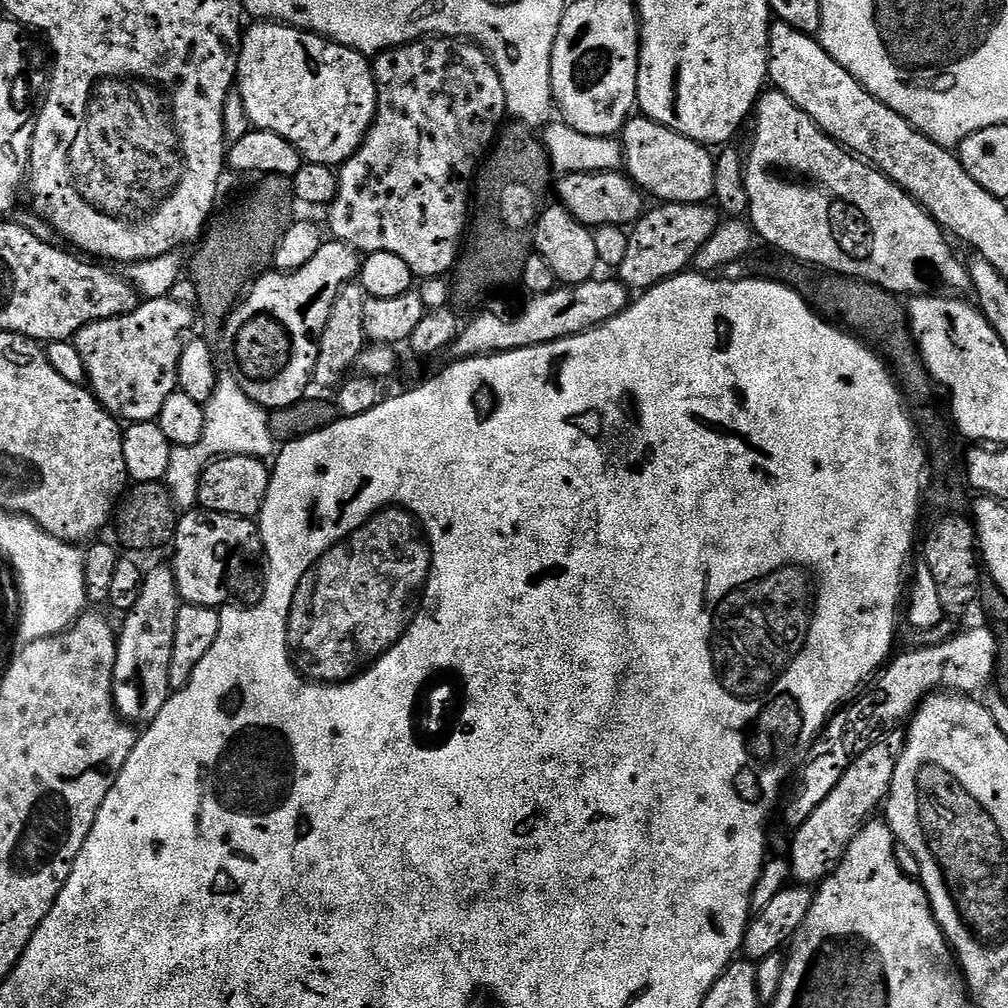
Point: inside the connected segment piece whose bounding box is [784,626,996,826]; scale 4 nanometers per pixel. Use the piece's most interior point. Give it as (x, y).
(965, 665)

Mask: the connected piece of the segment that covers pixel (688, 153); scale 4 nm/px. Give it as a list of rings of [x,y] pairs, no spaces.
[[[647,118],[629,119],[624,125],[622,143],[624,145],[624,168],[630,170],[630,179],[637,188],[649,197],[657,196],[657,201],[666,204],[702,204],[716,195],[716,160],[705,145],[694,142],[666,126]]]

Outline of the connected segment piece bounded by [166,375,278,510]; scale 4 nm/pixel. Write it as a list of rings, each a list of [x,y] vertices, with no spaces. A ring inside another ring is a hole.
[[[221,375],[217,379],[216,390],[208,400],[204,413],[208,429],[204,431],[202,439],[189,448],[173,447],[172,450],[166,484],[171,489],[177,506],[182,510],[197,507],[200,499],[200,479],[212,461],[226,456],[271,457],[278,448],[278,442],[272,437],[270,430],[269,413],[246,395],[235,375]]]

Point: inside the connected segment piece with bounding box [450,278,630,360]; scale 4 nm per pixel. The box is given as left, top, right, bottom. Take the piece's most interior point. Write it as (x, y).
(570, 310)

